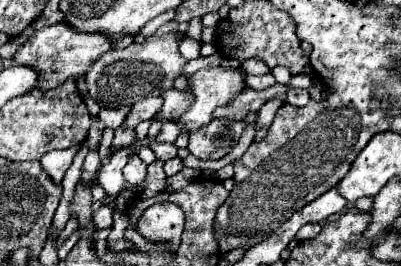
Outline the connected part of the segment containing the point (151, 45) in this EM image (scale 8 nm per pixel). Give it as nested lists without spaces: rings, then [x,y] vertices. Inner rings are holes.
[[[170,20],[168,24],[160,26],[154,36],[146,38],[142,44],[130,44],[124,50],[112,48],[86,72],[88,80],[88,96],[96,100],[102,108],[118,108],[118,106],[132,106],[148,94],[160,96],[166,90],[174,88],[174,80],[182,74],[186,66],[186,58],[180,54],[180,42],[184,36],[178,36],[178,22]]]

